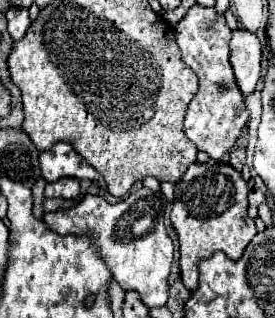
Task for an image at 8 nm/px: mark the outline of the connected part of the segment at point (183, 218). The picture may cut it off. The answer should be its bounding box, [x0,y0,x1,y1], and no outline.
[170,161,256,289]

